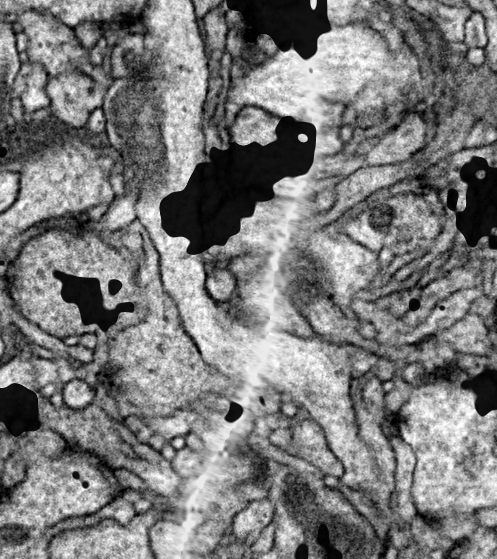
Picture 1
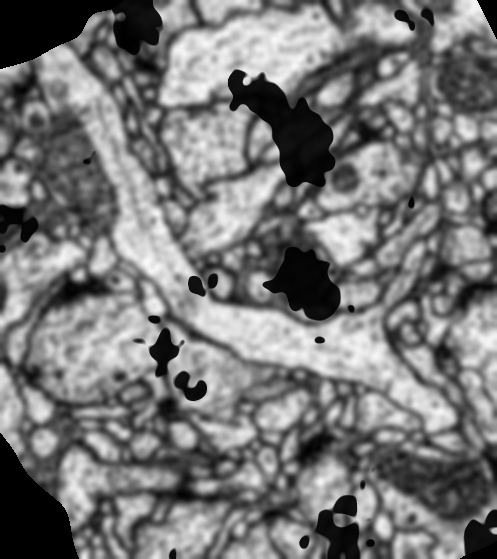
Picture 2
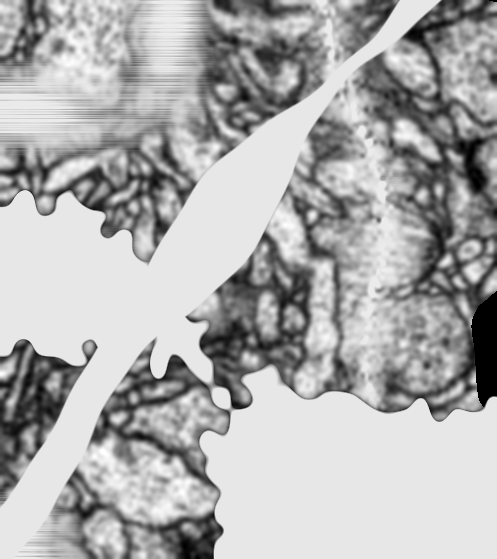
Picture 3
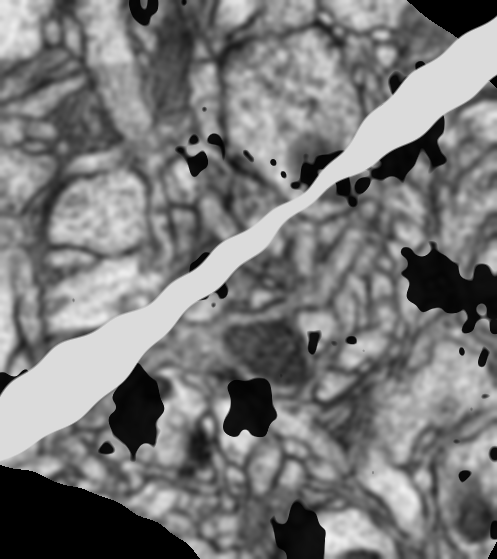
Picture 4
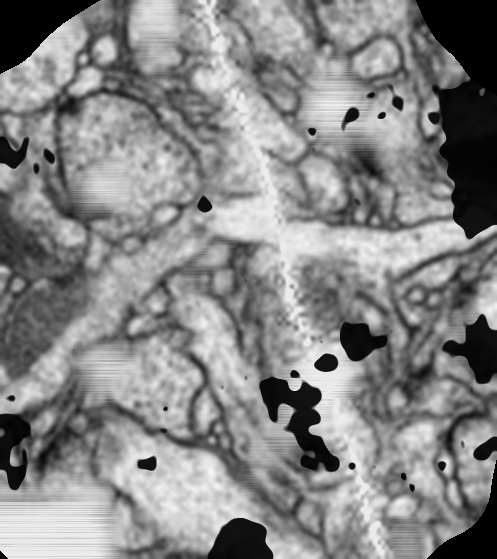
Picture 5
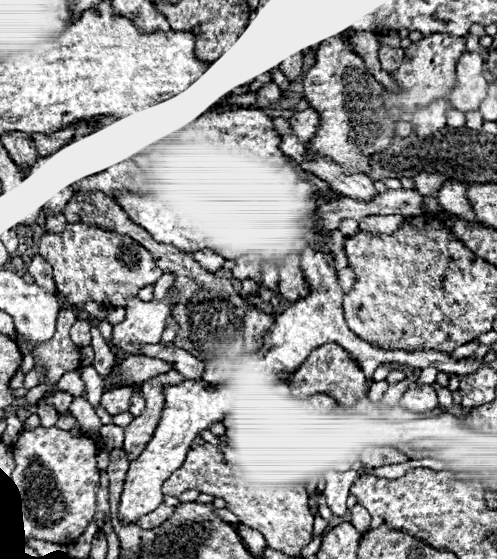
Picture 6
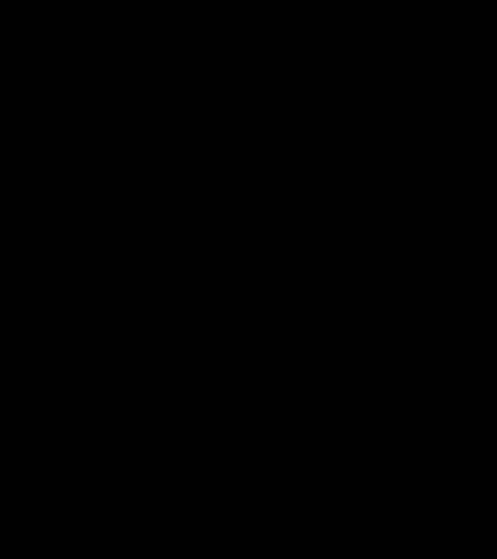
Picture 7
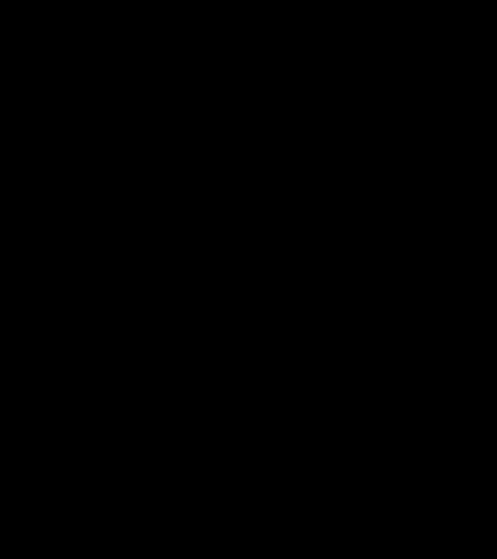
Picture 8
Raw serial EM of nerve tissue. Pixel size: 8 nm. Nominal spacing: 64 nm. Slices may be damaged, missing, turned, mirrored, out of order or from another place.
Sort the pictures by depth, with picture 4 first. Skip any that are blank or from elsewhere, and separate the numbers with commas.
4, 6, 5, 2, 1, 3

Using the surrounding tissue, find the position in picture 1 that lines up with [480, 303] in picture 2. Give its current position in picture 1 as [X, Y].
[448, 391]

